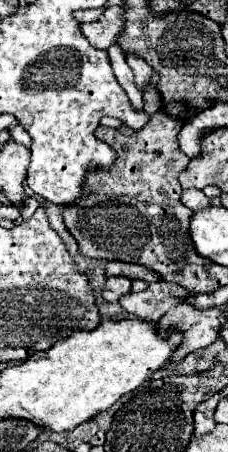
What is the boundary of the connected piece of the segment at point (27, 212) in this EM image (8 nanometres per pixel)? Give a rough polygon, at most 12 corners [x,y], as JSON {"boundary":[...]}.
{"boundary":[[25,197],[20,215],[30,219],[39,207],[37,200]]}

